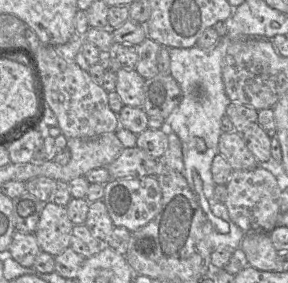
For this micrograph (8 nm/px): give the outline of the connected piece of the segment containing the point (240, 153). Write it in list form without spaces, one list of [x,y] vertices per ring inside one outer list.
[[[222,132],[218,142],[218,154],[221,154],[232,170],[252,170],[260,164],[249,151],[238,132]]]

